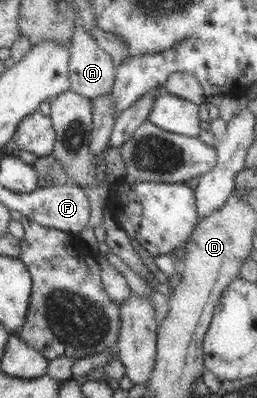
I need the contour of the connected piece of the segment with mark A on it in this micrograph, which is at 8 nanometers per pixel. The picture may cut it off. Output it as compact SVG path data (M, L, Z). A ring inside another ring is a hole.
M79 16L73 38L68 71L72 90L92 99L113 92L118 71L115 60L99 47Z

